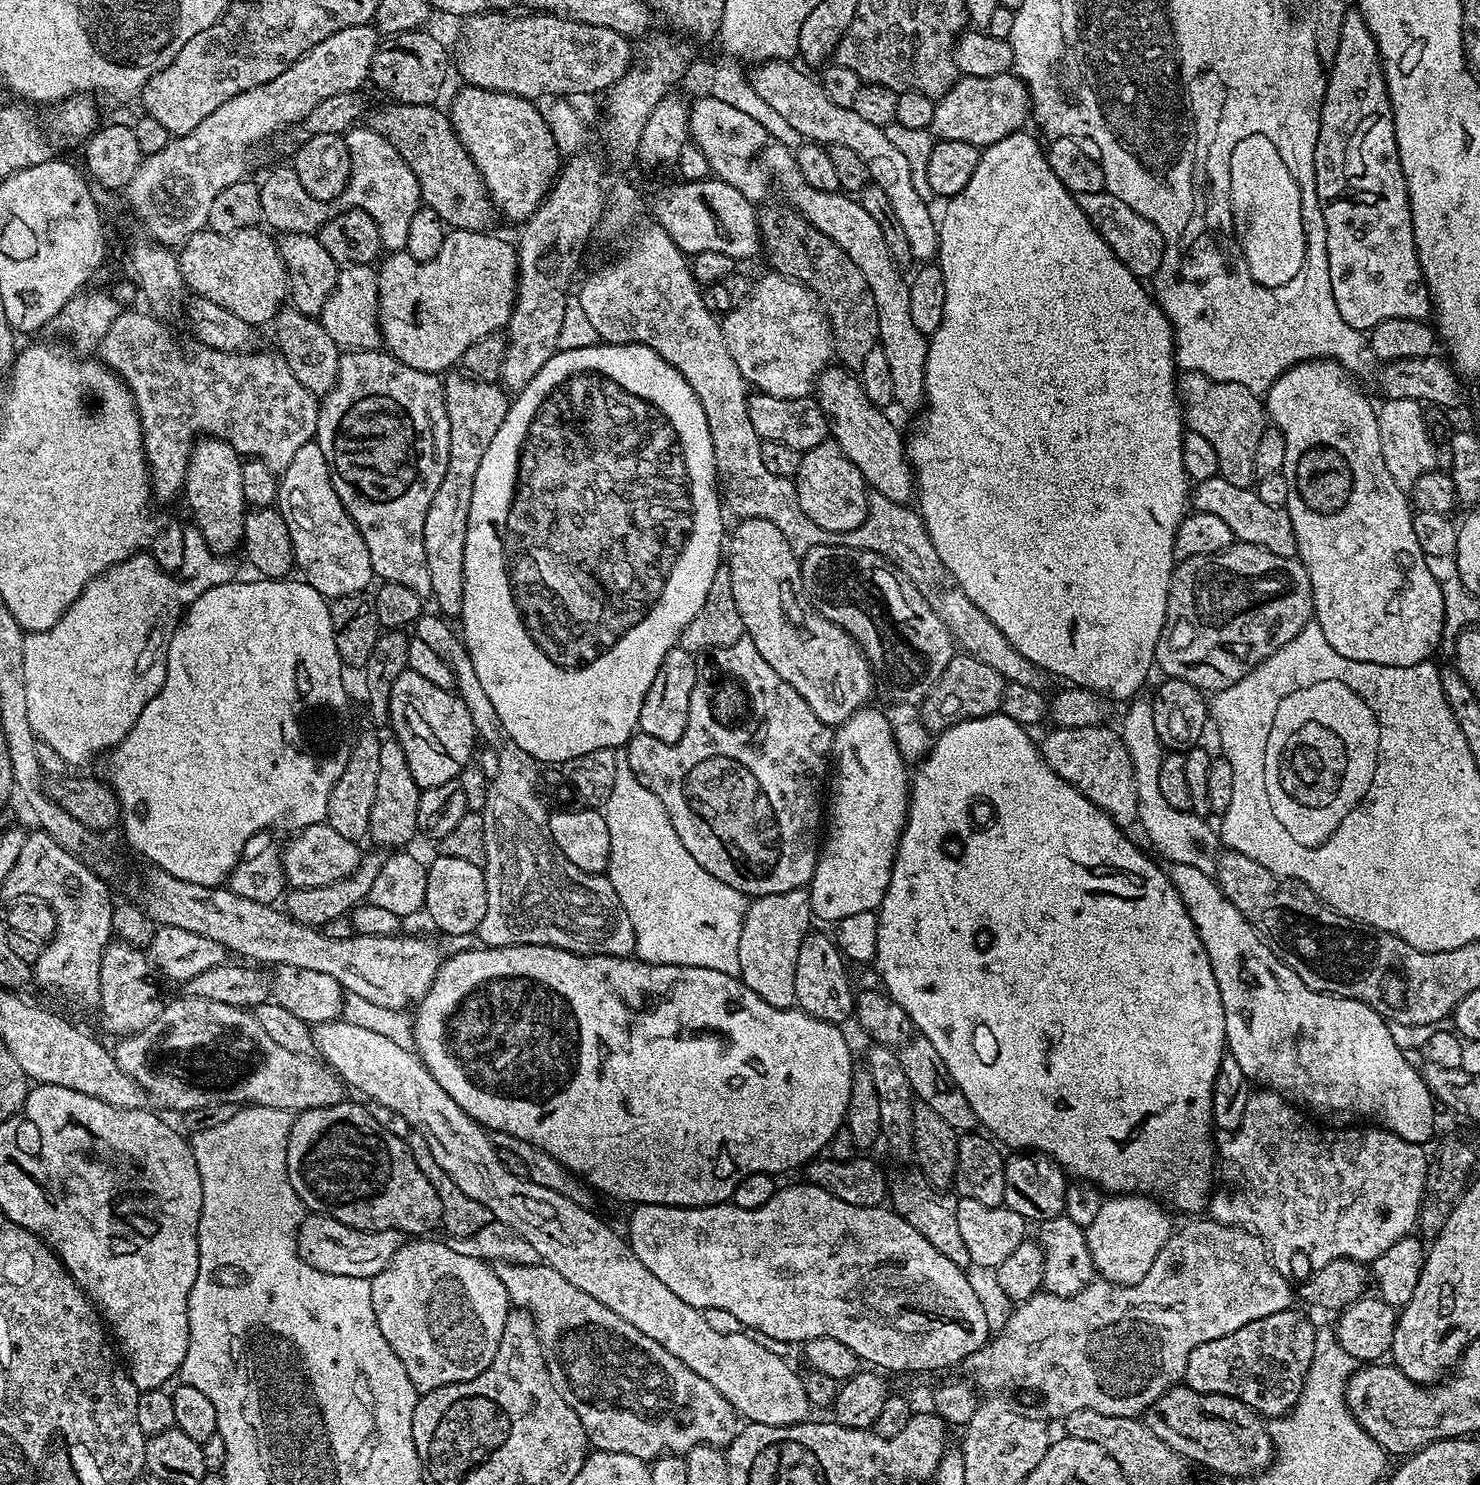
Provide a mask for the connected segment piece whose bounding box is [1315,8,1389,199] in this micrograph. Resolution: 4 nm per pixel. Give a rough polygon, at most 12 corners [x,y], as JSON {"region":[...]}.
{"region":[[1349,8],[1326,72],[1316,190],[1342,186],[1344,138],[1386,112],[1377,44]]}

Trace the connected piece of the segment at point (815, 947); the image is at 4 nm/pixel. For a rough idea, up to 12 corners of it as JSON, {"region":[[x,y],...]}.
{"region":[[809,931],[794,970],[800,1011],[837,1026],[854,987],[835,939]]}

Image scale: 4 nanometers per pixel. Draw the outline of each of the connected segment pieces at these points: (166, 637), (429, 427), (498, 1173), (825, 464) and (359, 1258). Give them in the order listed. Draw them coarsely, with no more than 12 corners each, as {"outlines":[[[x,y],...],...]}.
{"outlines":[[[195,526],[25,635],[26,707],[68,766],[130,734],[180,617],[234,576]],[[348,350],[315,444],[371,575],[431,597],[434,372]],[[343,1018],[312,1047],[402,1114],[462,1194],[745,1421],[809,1419],[797,1369],[717,1334],[627,1239],[502,1166],[415,1051]],[[831,438],[801,455],[802,512],[826,531],[867,518],[864,475]],[[308,1214],[296,1253],[314,1270],[371,1280],[405,1240]]]}

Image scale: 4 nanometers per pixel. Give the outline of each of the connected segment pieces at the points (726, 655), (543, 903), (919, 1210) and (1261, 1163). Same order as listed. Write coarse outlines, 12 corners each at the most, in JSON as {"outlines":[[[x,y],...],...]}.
{"outlines":[[[754,642],[627,767],[745,897],[808,888],[834,732]],[[457,629],[434,647],[496,748],[485,948],[636,950],[607,875],[558,850],[537,761],[506,734]],[[911,1170],[890,1184],[890,1208],[938,1254],[972,1264],[957,1197]],[[1249,1091],[1211,1219],[1277,1261],[1417,1227],[1425,1145]]]}

